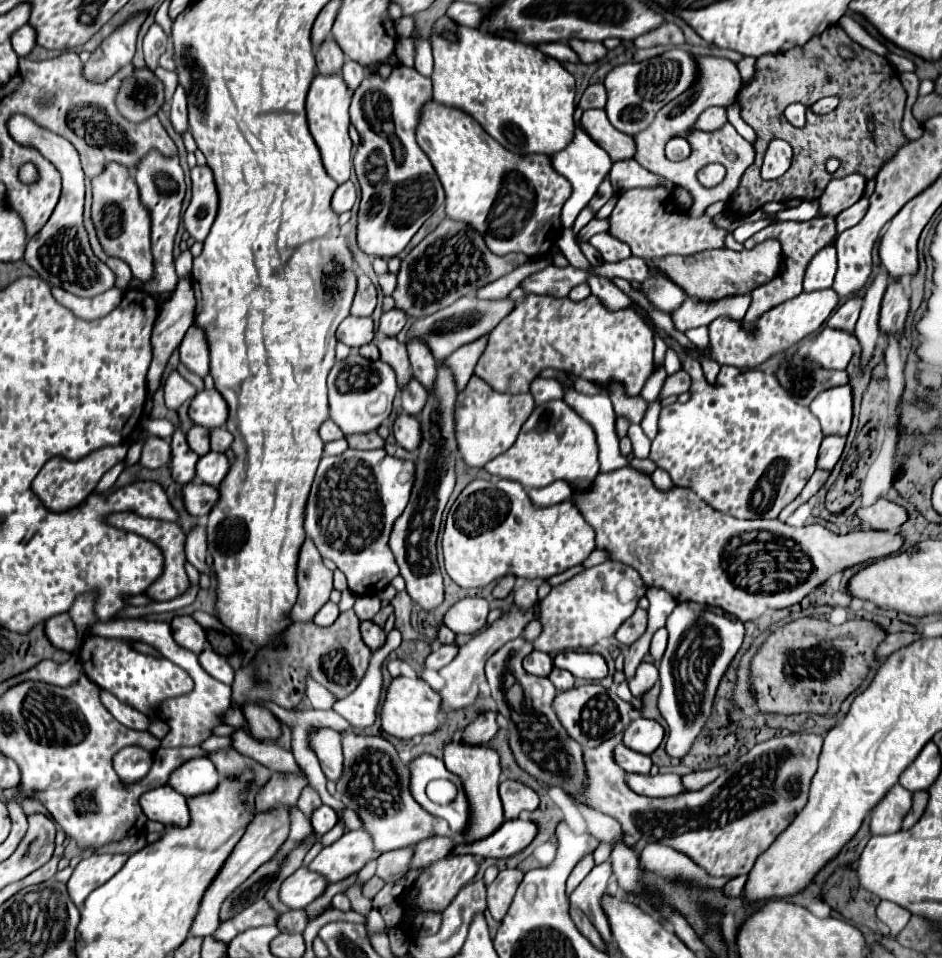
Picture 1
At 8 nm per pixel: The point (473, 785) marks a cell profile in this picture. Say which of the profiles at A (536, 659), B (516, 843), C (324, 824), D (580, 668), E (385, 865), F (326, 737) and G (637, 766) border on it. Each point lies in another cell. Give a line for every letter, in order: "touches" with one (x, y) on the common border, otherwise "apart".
A: apart
B: touches (485, 836)
C: apart
D: apart
E: apart
F: apart
G: apart

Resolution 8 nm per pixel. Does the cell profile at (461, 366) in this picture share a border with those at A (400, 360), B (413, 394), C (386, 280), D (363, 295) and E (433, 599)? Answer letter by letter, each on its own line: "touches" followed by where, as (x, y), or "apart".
A: apart
B: apart
C: apart
D: apart
E: touches (452, 374)

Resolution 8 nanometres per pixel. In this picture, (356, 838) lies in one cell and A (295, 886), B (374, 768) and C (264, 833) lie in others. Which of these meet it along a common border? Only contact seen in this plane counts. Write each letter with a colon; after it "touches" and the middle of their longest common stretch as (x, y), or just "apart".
A: touches (318, 873)
B: touches (371, 840)
C: apart

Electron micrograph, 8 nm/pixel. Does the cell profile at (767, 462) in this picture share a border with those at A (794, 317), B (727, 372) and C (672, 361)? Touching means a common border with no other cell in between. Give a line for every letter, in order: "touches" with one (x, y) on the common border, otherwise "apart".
A: touches (689, 356)
B: touches (729, 380)
C: touches (676, 354)

